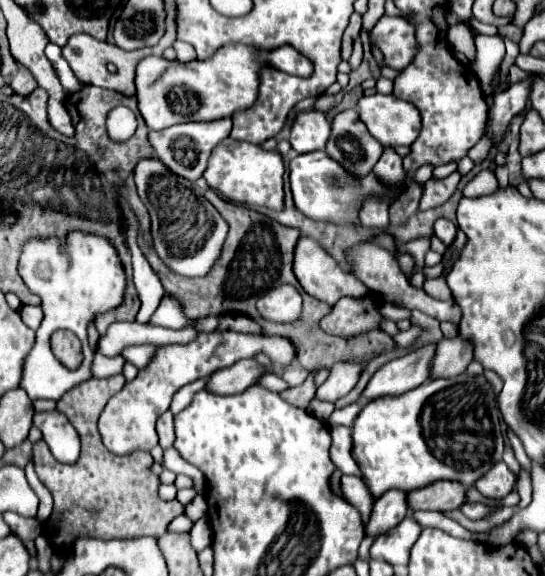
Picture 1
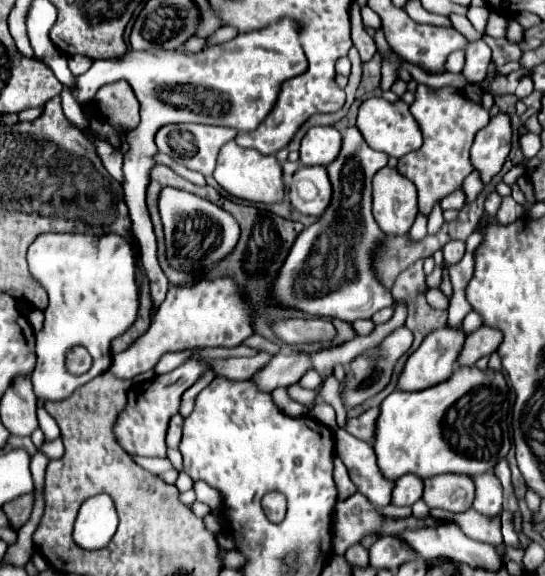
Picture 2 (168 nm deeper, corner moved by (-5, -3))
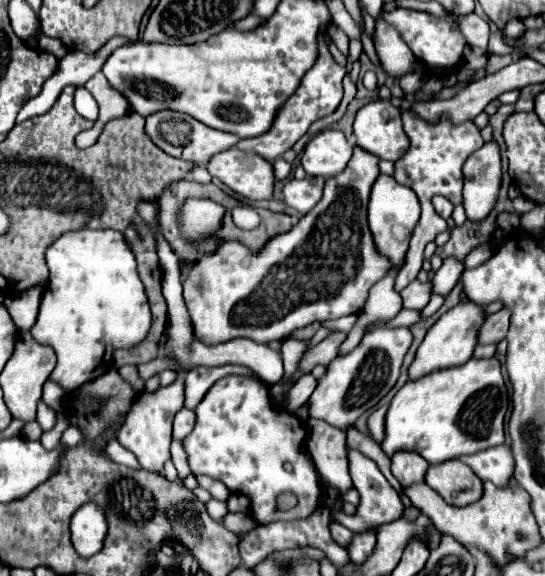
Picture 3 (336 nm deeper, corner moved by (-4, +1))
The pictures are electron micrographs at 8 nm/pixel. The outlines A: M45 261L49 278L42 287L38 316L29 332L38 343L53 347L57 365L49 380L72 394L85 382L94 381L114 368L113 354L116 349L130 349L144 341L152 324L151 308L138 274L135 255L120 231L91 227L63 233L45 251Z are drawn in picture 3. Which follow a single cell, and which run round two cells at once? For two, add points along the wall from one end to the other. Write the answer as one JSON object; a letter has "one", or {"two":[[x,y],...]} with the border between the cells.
{"A":"one"}

